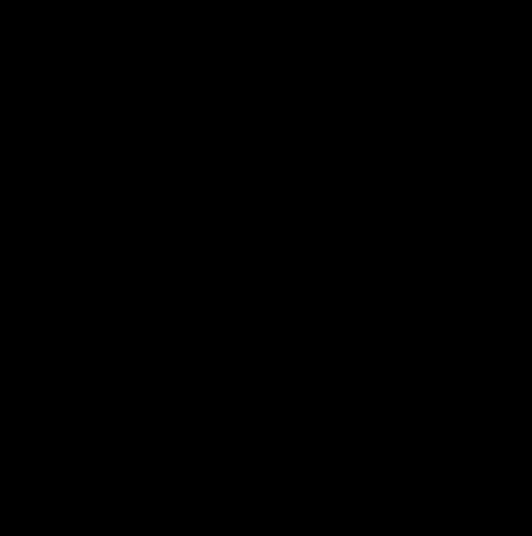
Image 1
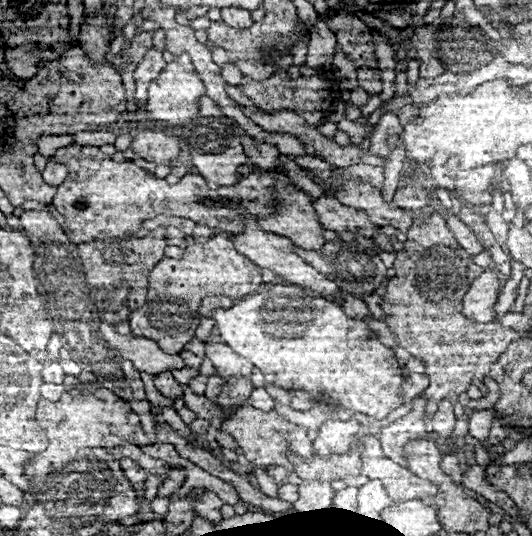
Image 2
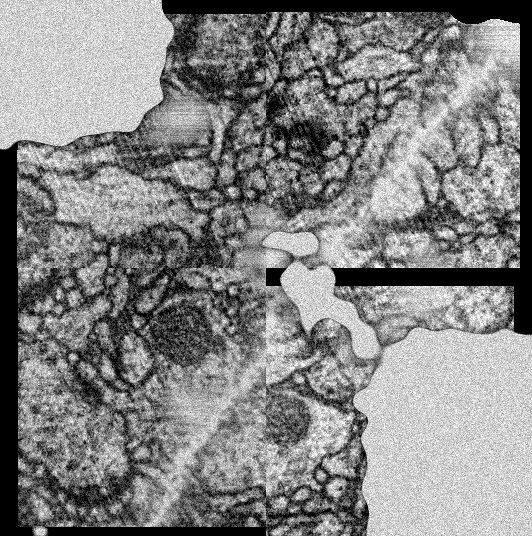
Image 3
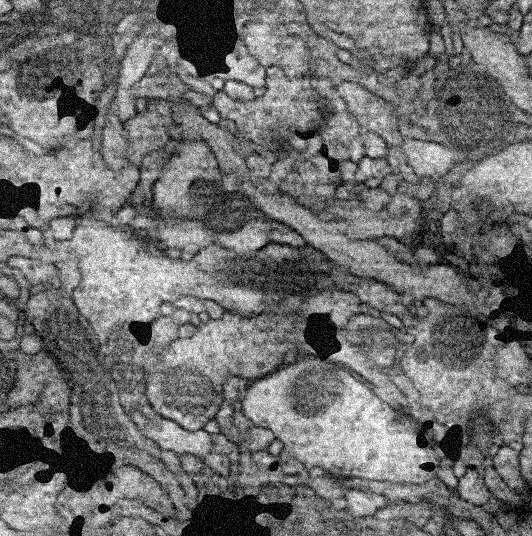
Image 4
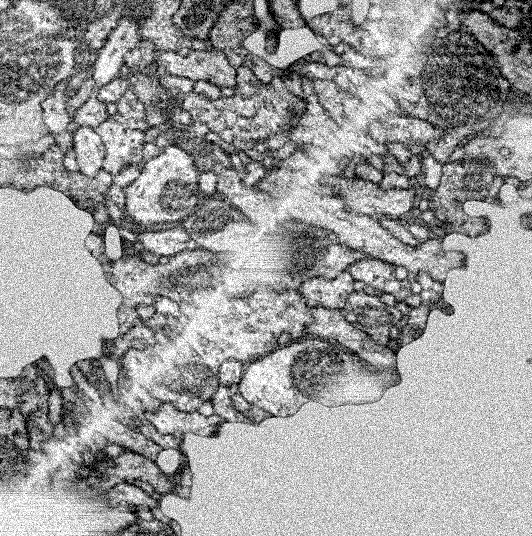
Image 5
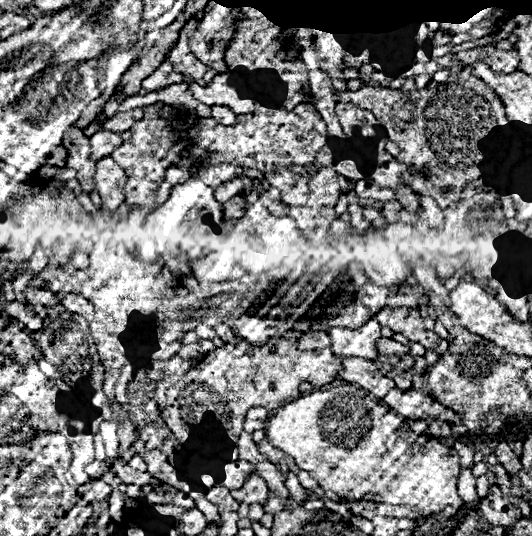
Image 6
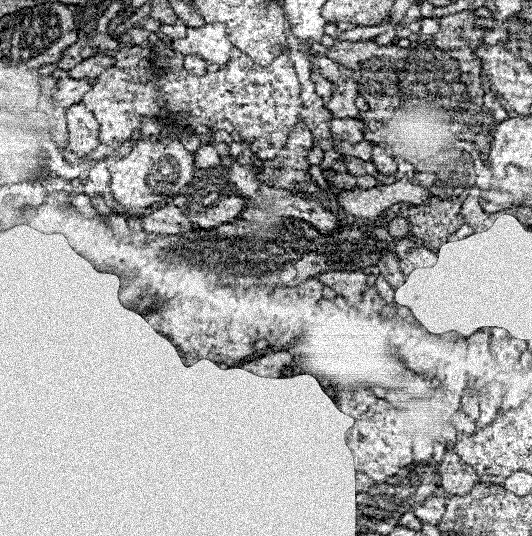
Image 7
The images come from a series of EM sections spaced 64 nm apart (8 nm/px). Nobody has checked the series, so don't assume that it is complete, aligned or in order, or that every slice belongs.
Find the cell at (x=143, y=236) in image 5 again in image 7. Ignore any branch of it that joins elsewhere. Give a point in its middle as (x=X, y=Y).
(x=170, y=220)

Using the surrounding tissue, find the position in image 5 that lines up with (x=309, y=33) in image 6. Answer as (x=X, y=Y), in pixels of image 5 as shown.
(x=291, y=8)

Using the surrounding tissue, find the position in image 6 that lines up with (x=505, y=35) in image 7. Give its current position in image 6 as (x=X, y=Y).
(x=530, y=70)

